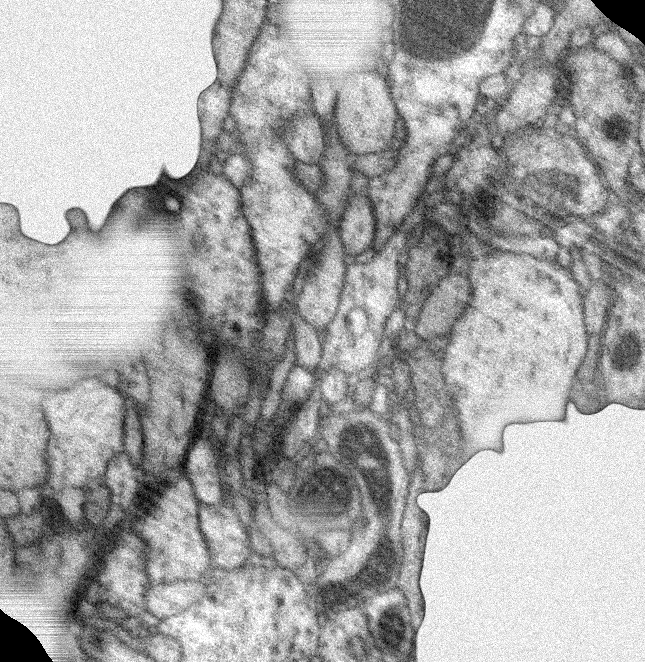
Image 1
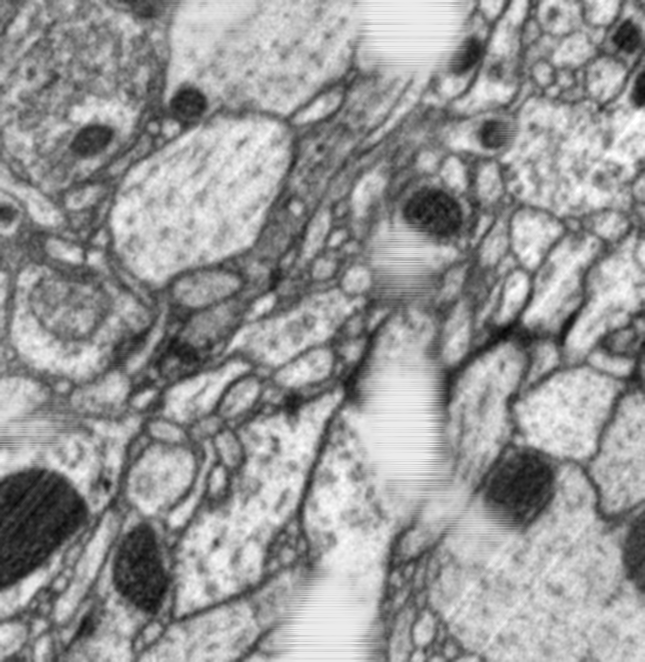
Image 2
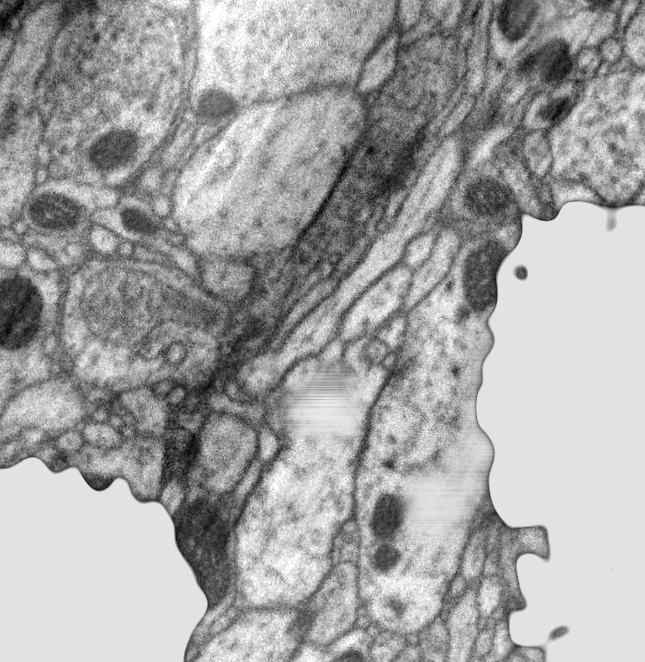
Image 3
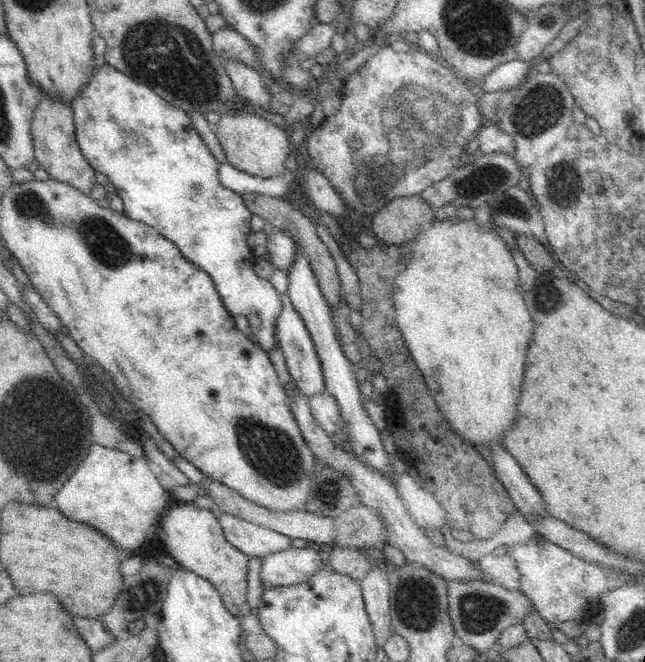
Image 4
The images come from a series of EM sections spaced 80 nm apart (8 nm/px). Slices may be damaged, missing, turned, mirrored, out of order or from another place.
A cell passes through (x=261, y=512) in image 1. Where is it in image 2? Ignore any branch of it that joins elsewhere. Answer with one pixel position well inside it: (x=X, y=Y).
(x=488, y=187)

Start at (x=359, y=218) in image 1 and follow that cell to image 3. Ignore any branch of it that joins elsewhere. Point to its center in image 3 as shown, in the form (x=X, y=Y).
(x=303, y=374)

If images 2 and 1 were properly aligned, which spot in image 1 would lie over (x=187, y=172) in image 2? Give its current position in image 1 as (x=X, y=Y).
(x=535, y=378)

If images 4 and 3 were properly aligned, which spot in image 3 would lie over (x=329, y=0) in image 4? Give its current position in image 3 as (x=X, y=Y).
(x=67, y=448)

